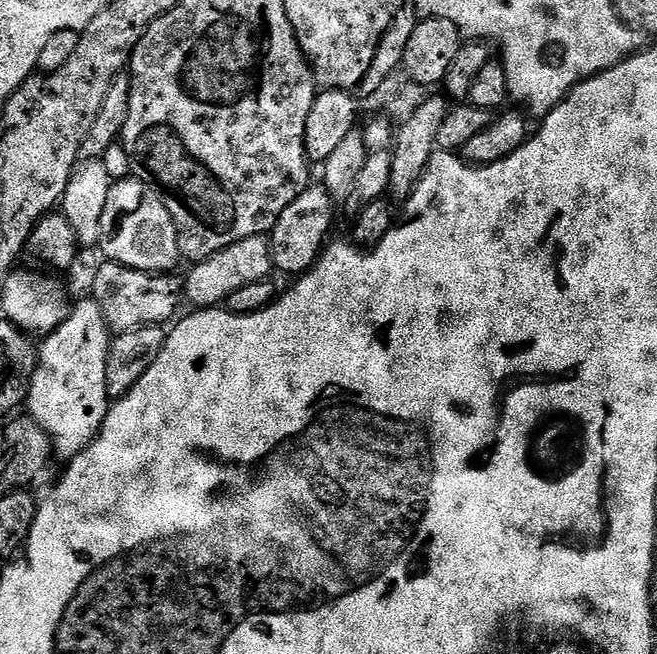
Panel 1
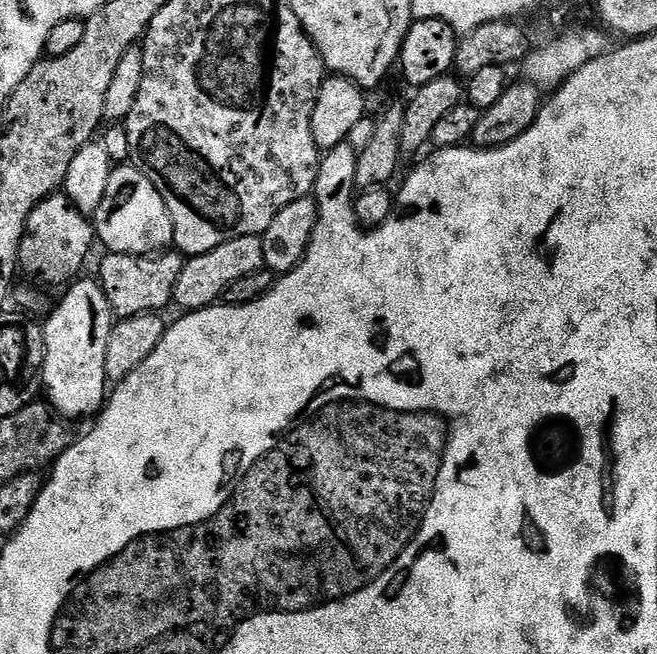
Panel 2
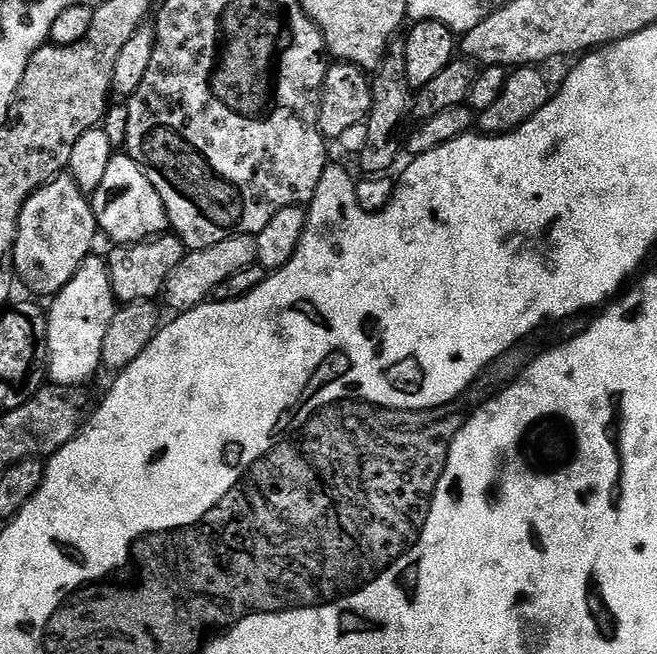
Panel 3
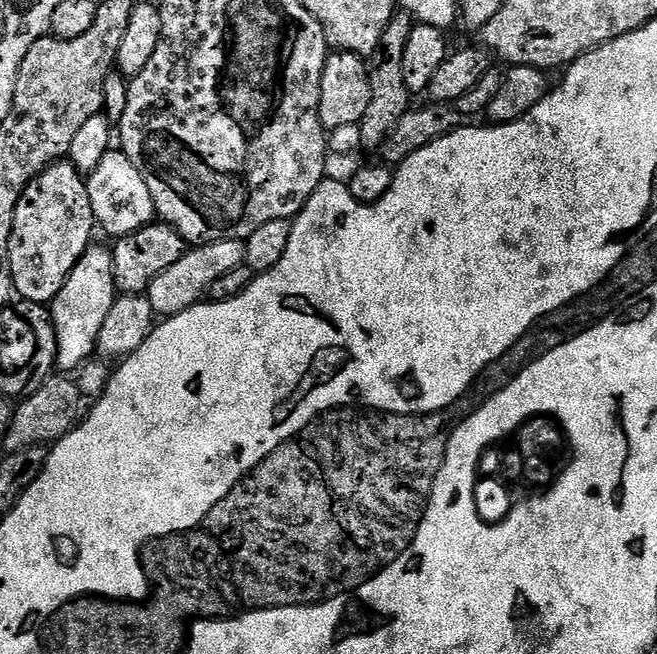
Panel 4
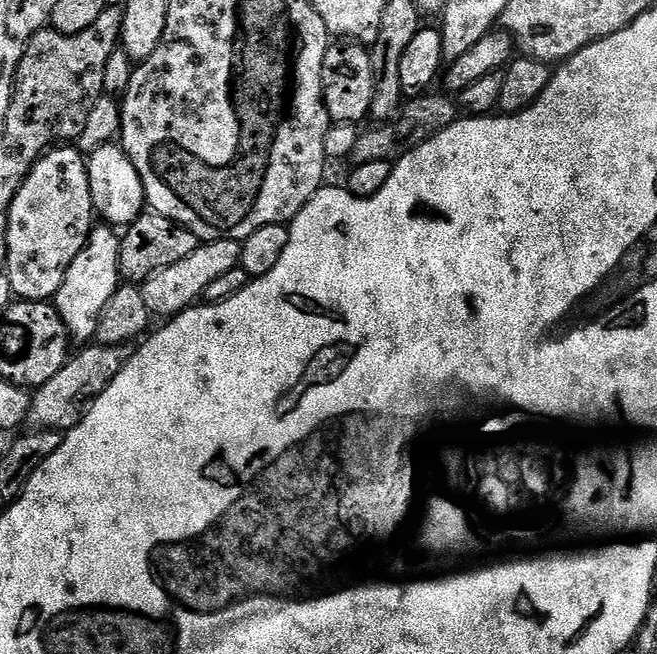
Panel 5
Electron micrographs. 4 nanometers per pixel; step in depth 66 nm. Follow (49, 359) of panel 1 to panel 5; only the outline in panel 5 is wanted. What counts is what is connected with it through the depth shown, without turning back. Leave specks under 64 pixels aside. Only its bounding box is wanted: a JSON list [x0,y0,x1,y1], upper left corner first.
[54,226,121,342]

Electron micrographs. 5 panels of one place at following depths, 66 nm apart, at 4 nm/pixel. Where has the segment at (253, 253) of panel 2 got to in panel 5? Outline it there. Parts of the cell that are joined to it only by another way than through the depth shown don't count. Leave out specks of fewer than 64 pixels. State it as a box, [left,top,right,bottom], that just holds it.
[139,240,240,318]

